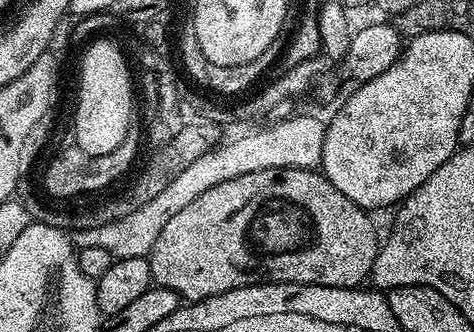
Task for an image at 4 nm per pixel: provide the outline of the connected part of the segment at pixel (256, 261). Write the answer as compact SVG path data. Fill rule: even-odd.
M272 168L271 170L255 170L251 174L239 174L239 178L231 178L227 182L219 182L219 186L211 186L211 190L203 190L195 202L191 202L167 226L163 226L159 238L155 238L155 246L147 257L153 275L153 284L158 288L170 288L182 301L196 302L212 296L224 296L232 288L246 288L248 284L265 281L271 284L318 284L328 288L361 288L364 280L370 279L373 263L377 257L379 236L377 228L366 209L360 208L347 194L339 194L335 186L320 171L311 168Z

